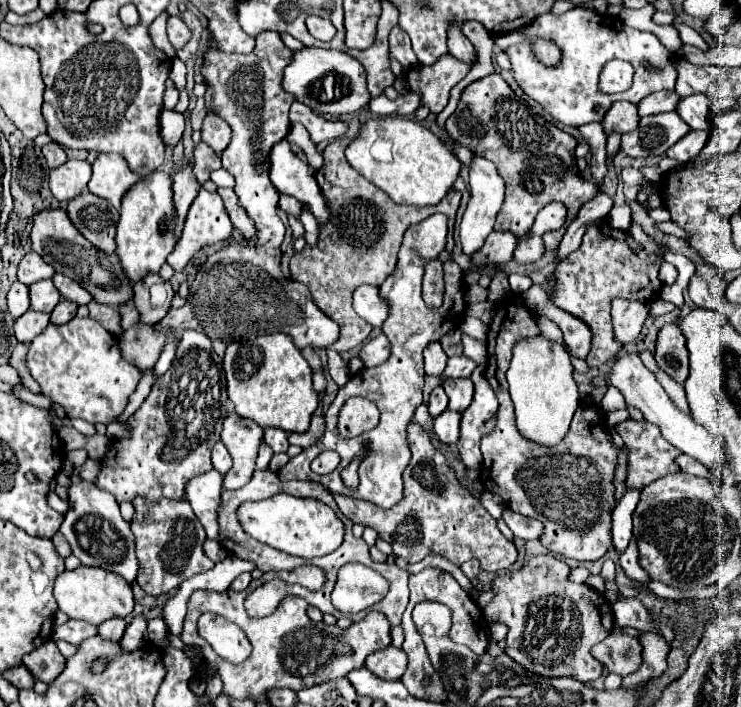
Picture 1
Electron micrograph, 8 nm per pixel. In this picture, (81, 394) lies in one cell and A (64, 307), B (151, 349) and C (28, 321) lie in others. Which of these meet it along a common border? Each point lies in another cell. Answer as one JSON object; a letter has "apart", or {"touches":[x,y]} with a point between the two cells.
{"A":{"touches":[63,323]},"B":{"touches":[125,359]},"C":{"touches":[40,333]}}

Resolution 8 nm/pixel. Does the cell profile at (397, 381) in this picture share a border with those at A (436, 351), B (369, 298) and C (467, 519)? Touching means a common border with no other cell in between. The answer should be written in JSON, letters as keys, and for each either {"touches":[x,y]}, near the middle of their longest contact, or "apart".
{"A":{"touches":[423,357]},"B":{"touches":[387,302]},"C":{"touches":[401,478]}}

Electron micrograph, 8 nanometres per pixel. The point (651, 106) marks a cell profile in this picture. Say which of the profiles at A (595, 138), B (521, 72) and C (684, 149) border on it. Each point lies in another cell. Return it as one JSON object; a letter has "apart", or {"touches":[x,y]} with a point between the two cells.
{"A":"apart","B":{"touches":[655,92]},"C":"apart"}

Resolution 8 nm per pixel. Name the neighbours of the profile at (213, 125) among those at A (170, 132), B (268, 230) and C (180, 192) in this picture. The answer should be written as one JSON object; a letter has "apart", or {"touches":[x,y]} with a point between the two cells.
{"A":"apart","B":{"touches":[228,125]},"C":"apart"}

